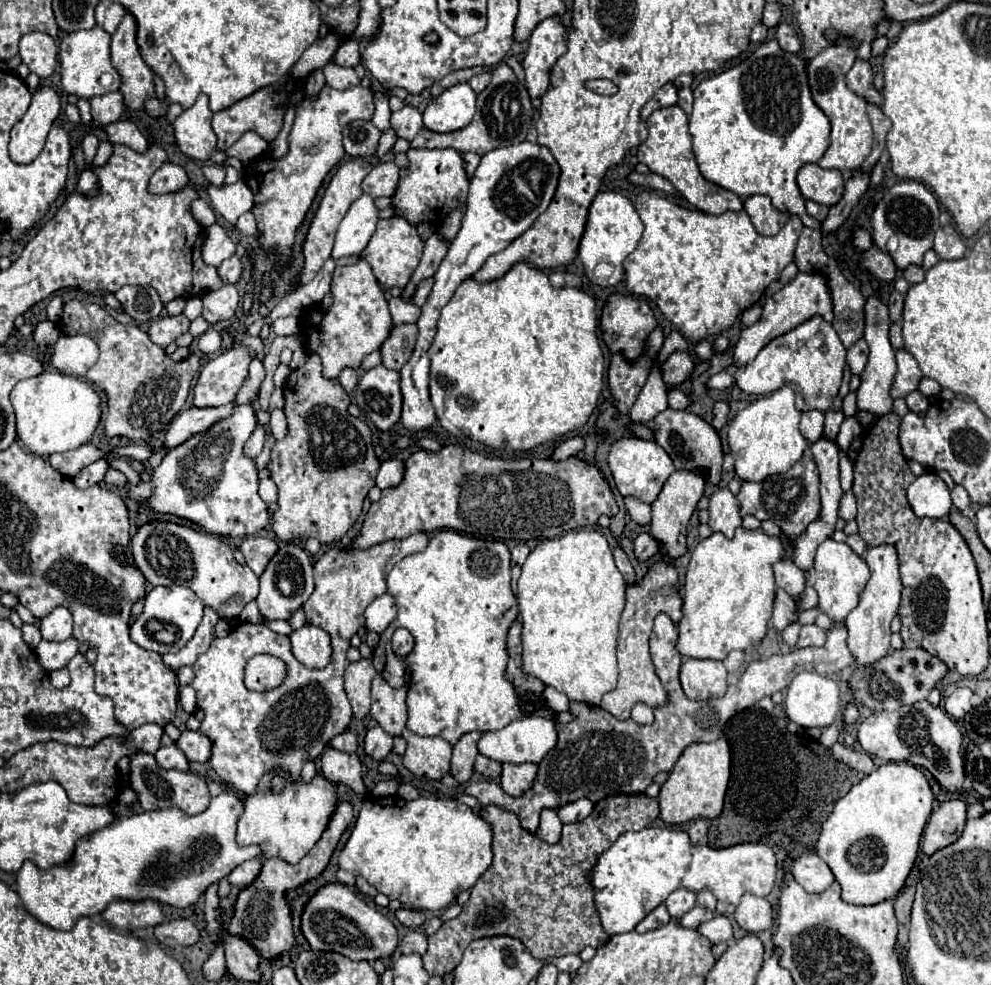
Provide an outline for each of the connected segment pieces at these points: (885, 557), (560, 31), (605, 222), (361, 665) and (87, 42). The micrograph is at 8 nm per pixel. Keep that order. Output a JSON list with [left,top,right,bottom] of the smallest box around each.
[[844,546,902,666],[522,18,568,98],[578,192,644,286],[344,660,377,718],[60,26,120,98]]

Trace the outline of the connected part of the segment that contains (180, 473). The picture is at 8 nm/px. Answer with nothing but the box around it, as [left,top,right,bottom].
[150,406,268,538]

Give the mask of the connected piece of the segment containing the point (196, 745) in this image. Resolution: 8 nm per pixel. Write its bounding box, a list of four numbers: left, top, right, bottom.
[176,730,212,762]

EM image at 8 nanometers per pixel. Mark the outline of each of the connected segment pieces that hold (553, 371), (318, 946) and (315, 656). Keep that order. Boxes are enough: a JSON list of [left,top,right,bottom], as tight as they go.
[[428,262,604,450],[302,884,398,962],[290,626,330,668]]

